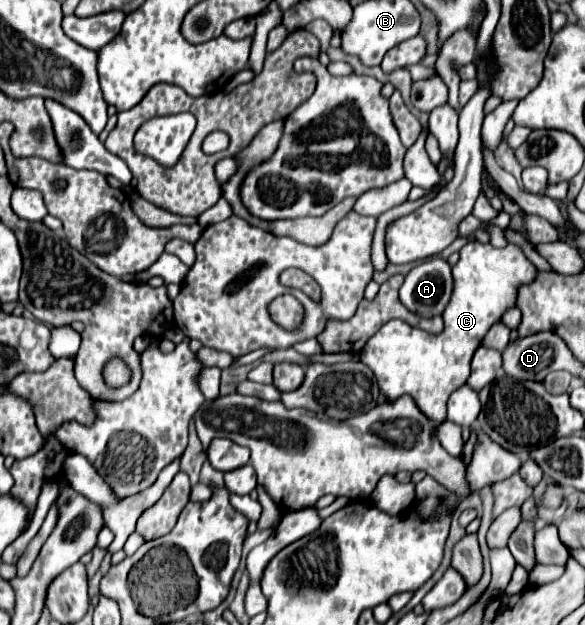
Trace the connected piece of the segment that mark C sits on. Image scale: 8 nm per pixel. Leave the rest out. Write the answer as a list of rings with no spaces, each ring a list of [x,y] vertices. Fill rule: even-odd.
[[[478,240],[466,242],[466,246],[460,250],[460,260],[454,266],[454,292],[450,298],[450,304],[444,310],[444,330],[442,334],[434,336],[420,328],[412,328],[406,322],[390,320],[380,328],[376,336],[372,336],[366,346],[360,352],[360,362],[372,368],[376,374],[376,380],[380,384],[380,392],[388,396],[388,400],[396,400],[404,394],[410,394],[416,398],[416,404],[420,404],[420,410],[428,414],[434,422],[446,420],[446,402],[454,390],[466,384],[470,376],[470,362],[478,346],[482,344],[482,338],[486,332],[502,320],[504,312],[516,306],[516,292],[520,286],[526,286],[534,282],[538,276],[538,268],[526,258],[524,250],[512,242],[508,242],[504,248],[494,248],[492,244],[482,244]]]

